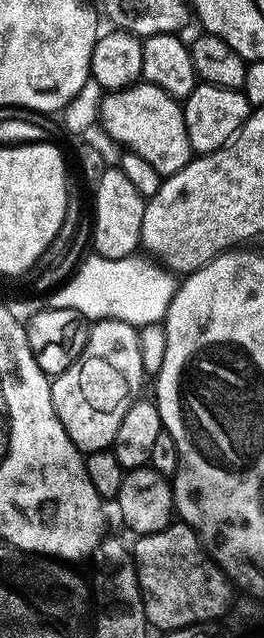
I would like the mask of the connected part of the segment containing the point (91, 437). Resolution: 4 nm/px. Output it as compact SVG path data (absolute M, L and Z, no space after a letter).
M95 320L89 326L83 353L70 369L51 380L54 413L80 452L109 450L118 425L122 425L122 417L126 417L126 409L133 398L141 394L144 351L140 348L140 335L141 332L126 321Z

